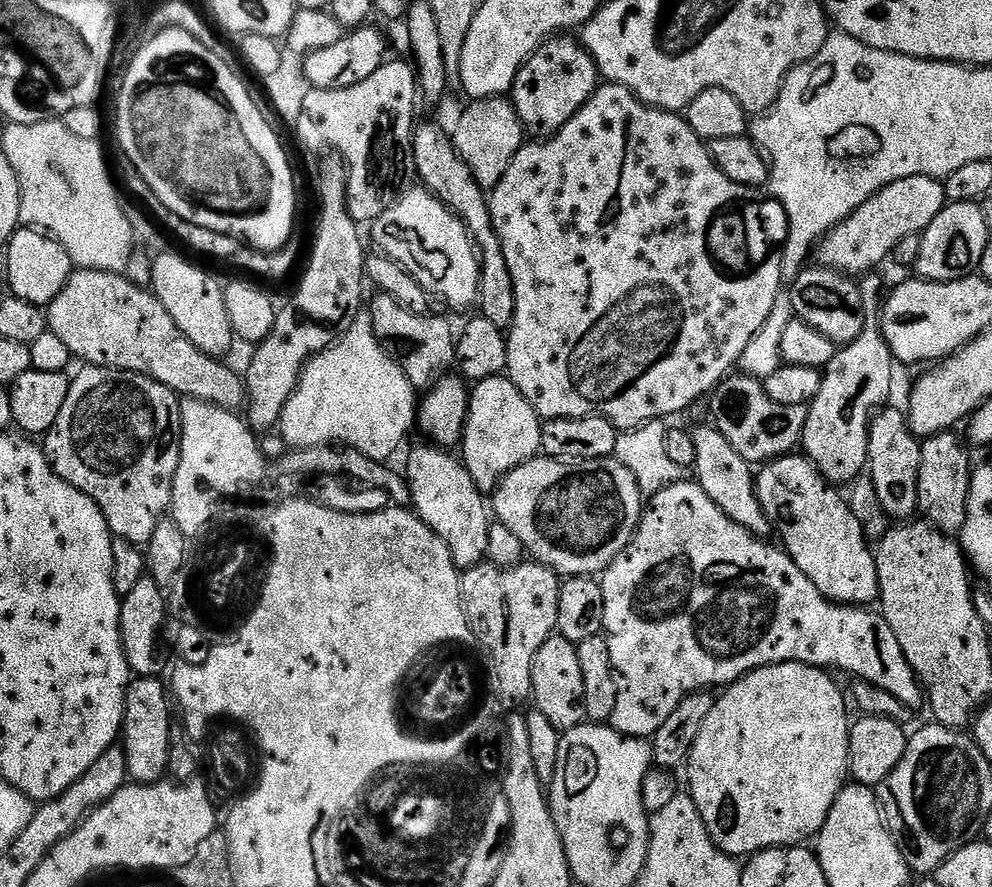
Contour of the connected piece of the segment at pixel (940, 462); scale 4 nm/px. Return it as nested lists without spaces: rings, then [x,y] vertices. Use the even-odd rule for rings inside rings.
[[[955,431],[939,432],[936,436],[929,436],[920,445],[920,465],[918,466],[918,512],[932,527],[944,532],[950,537],[963,533],[968,509],[968,495],[970,482],[974,471],[974,463],[968,457],[969,449],[965,441],[956,437]]]

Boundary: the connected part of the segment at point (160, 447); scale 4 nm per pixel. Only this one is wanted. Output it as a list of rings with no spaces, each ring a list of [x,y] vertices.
[[[84,366],[81,369],[81,372],[74,376],[68,385],[68,397],[62,406],[62,414],[58,422],[43,437],[44,455],[47,456],[52,469],[58,474],[58,478],[70,482],[70,486],[82,490],[82,494],[98,502],[113,537],[121,536],[131,544],[147,546],[154,530],[160,525],[160,521],[165,519],[166,513],[172,507],[174,474],[178,470],[178,458],[180,457],[180,400],[176,393],[166,386],[162,386],[156,380],[151,380],[148,376],[139,376],[136,372],[117,372],[111,368],[93,368],[91,366]]]

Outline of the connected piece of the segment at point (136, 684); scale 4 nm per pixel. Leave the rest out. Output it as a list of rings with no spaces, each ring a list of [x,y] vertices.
[[[136,678],[128,685],[122,747],[126,754],[129,777],[138,784],[155,784],[165,779],[172,753],[172,712],[168,709],[169,689],[160,678]]]

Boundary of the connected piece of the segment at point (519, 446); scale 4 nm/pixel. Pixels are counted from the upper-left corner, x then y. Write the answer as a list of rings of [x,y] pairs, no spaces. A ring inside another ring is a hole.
[[[507,375],[479,381],[468,397],[468,421],[464,424],[462,463],[474,478],[474,486],[485,494],[495,493],[496,488],[518,466],[536,459],[541,451],[540,430],[542,418],[526,402],[526,398],[514,386]]]

